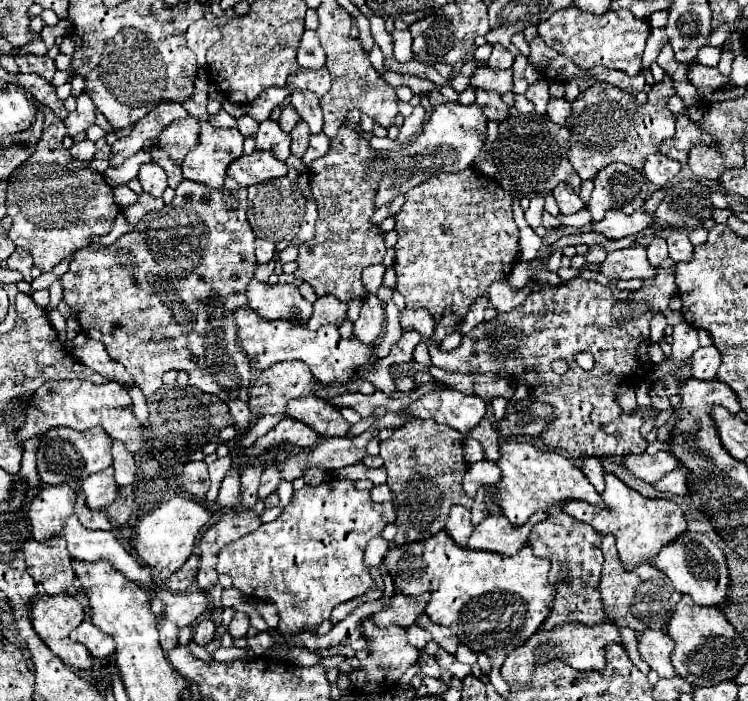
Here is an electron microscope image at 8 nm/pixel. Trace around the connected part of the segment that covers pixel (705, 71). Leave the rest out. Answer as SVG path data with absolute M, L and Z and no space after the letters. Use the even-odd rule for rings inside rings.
M689 62L688 65L688 80L695 88L705 88L705 86L721 88L723 84L731 82L729 76L721 76L717 68L707 68L707 66L701 66L697 62Z

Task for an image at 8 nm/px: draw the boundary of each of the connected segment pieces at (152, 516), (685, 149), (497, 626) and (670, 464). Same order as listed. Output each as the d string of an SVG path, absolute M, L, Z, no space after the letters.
M171 498L163 506L159 506L157 510L153 510L141 518L141 522L137 526L135 550L147 566L151 566L155 570L169 568L175 572L191 556L195 538L209 520L211 520L211 512L201 502L195 502L191 498Z
M679 114L675 122L675 136L669 142L663 142L661 154L667 158L673 158L681 164L687 164L689 150L697 144L707 144L707 146L717 146L711 134L705 134L697 122L693 122L687 114Z
M439 532L411 546L395 546L387 552L385 566L401 594L419 596L423 592L431 592L431 600L427 604L425 614L435 624L443 624L455 630L459 634L459 640L473 652L485 652L493 660L493 670L499 670L507 654L523 646L527 638L531 638L539 630L539 626L551 614L555 600L555 588L549 584L551 562L535 556L531 546L525 546L515 556L503 556L495 552L479 552L455 546L455 542L451 542L451 538L445 532Z
M657 452L655 456L645 454L629 454L623 458L621 462L629 472L633 472L637 478L645 480L645 482L655 482L659 480L663 474L679 468L677 458L673 458L669 452Z

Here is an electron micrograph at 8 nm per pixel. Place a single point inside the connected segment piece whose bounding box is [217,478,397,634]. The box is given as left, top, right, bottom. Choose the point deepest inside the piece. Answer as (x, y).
(310, 559)

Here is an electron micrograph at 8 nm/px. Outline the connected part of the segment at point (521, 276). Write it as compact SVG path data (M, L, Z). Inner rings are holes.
M540 257L531 262L518 261L507 278L512 289L524 287L531 276L531 272L539 265L539 262L544 262L544 260L544 257Z

